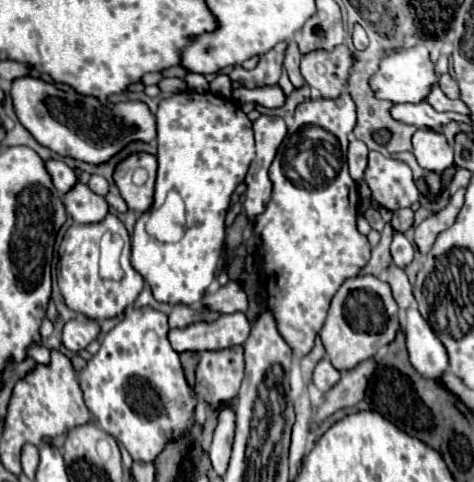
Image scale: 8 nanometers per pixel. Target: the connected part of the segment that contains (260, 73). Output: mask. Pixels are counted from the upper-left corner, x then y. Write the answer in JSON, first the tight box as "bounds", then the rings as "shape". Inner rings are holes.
{"bounds":[230,42,288,88],"shape":[[[286,42],[276,44],[270,52],[260,56],[256,68],[252,68],[252,70],[244,70],[242,66],[234,66],[234,70],[230,72],[230,78],[240,82],[246,88],[276,84],[282,74],[282,62],[284,62],[286,48],[288,48]]]}

